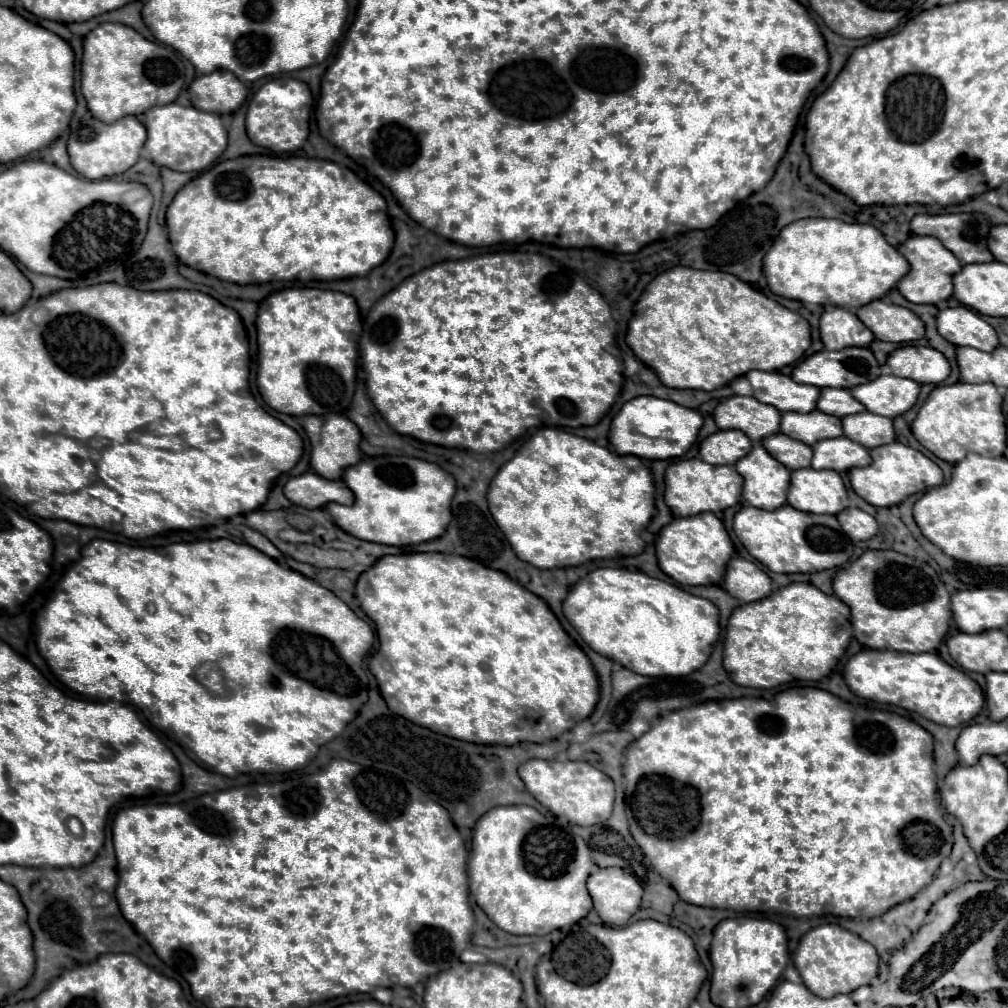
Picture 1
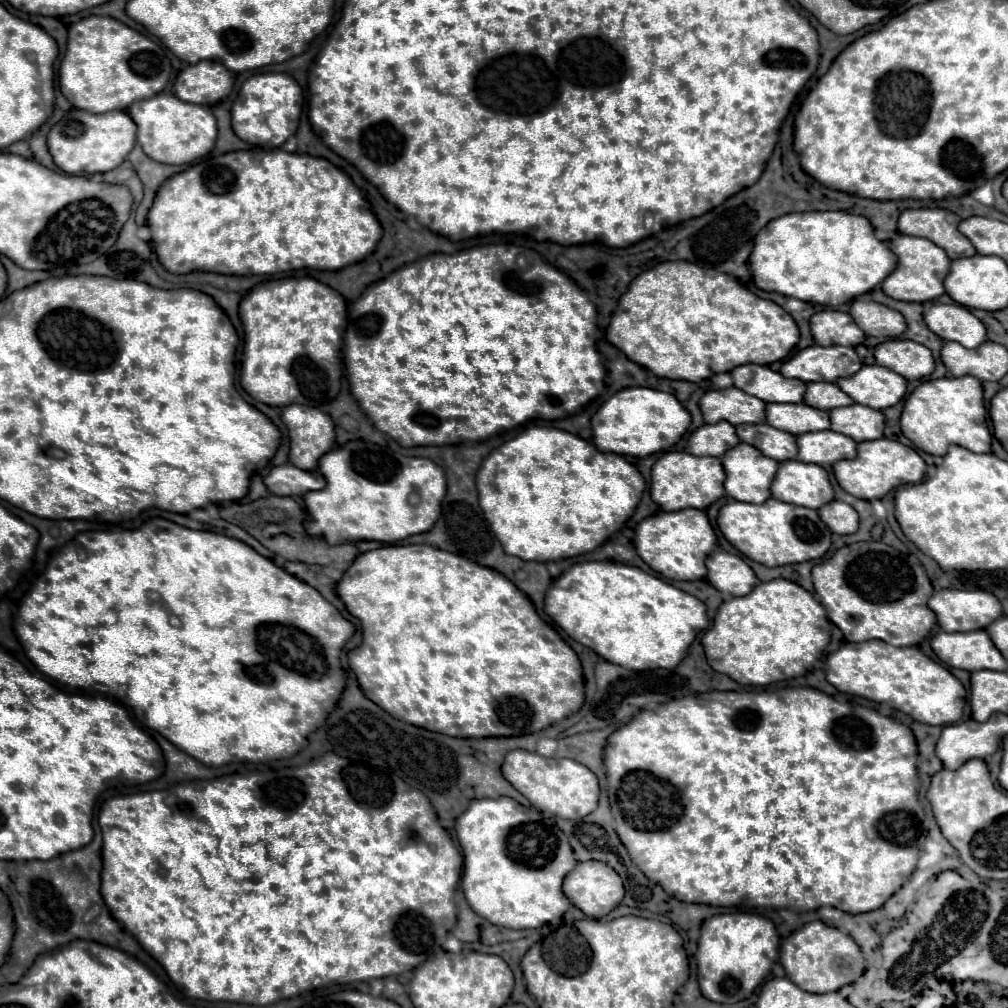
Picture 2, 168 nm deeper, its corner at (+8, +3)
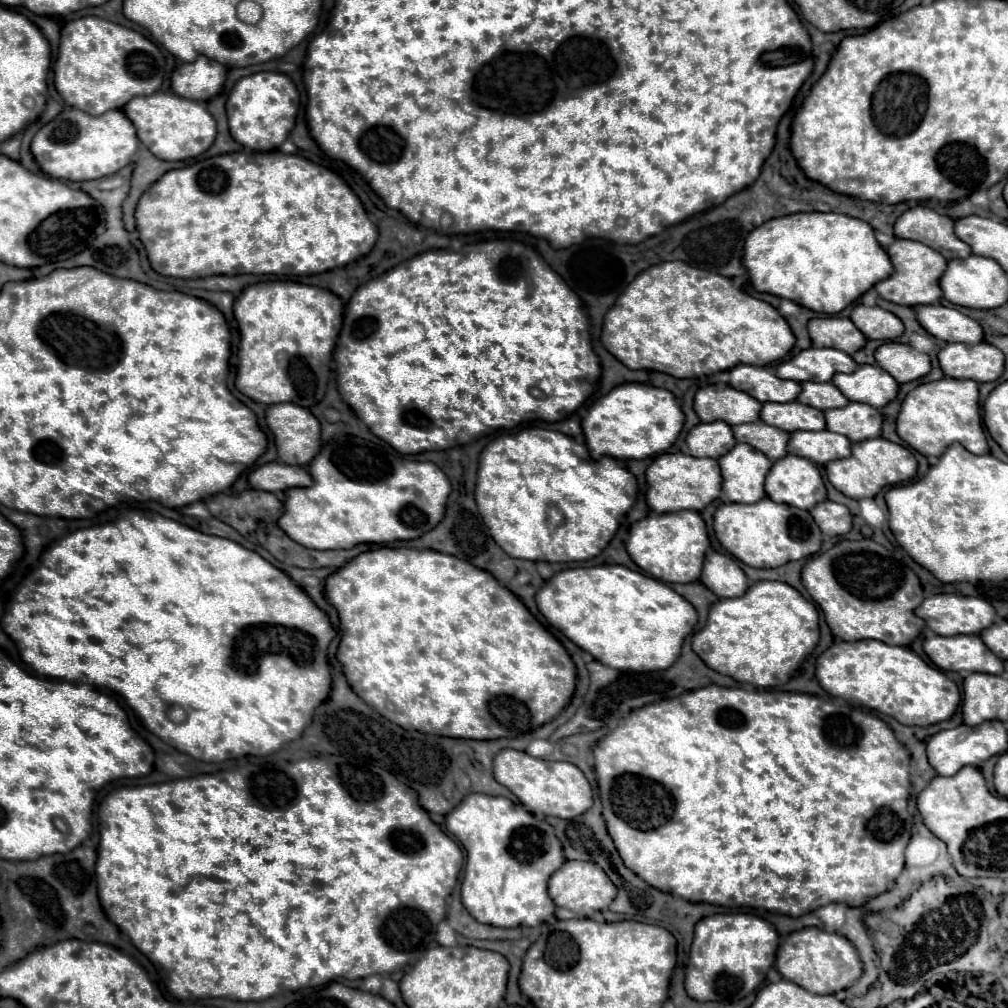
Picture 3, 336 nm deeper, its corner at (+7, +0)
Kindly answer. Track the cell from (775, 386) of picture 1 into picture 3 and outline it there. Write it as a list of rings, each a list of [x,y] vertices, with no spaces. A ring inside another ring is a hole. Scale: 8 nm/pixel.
[[[737,365],[731,371],[729,385],[733,389],[741,389],[755,397],[761,403],[789,403],[795,401],[801,393],[801,385],[797,381],[785,381],[775,375],[771,366]]]

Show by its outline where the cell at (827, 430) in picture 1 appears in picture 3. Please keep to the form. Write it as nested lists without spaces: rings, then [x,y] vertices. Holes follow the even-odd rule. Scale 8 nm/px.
[[[799,401],[791,403],[765,403],[761,409],[761,421],[773,425],[781,431],[823,431],[825,415],[819,409],[801,405]]]

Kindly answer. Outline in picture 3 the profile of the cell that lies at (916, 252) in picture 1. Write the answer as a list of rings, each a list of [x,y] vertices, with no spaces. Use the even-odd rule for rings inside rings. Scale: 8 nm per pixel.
[[[895,239],[895,243],[887,249],[893,269],[895,273],[891,277],[887,277],[885,281],[879,281],[875,285],[877,293],[887,299],[893,301],[897,305],[929,305],[929,303],[937,303],[943,295],[941,287],[939,287],[939,279],[947,267],[947,259],[937,253],[935,249],[919,243],[919,241],[909,241],[909,239]]]

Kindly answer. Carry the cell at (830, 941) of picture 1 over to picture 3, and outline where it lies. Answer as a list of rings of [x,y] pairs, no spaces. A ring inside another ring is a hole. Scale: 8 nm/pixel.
[[[807,927],[807,929],[791,933],[777,949],[775,967],[785,979],[817,995],[833,995],[841,989],[847,989],[863,973],[859,953],[851,945],[851,941],[845,939],[843,935],[827,933],[817,927]]]

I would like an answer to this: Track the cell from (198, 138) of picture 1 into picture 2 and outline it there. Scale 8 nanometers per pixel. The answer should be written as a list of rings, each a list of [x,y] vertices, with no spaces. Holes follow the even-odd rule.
[[[156,94],[144,102],[134,102],[128,108],[130,118],[136,122],[138,144],[156,162],[162,164],[190,164],[206,156],[216,142],[216,118],[214,114],[190,102],[182,102],[172,94]]]

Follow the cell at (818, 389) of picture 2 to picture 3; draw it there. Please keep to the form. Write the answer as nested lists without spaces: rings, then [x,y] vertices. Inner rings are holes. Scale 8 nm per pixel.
[[[801,383],[803,391],[799,393],[797,401],[821,411],[845,407],[849,399],[833,385],[833,383]]]

